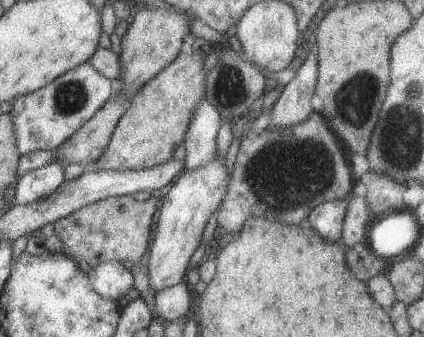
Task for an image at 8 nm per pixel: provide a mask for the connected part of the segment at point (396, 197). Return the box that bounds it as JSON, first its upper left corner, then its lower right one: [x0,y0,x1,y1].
[359,169,404,218]

